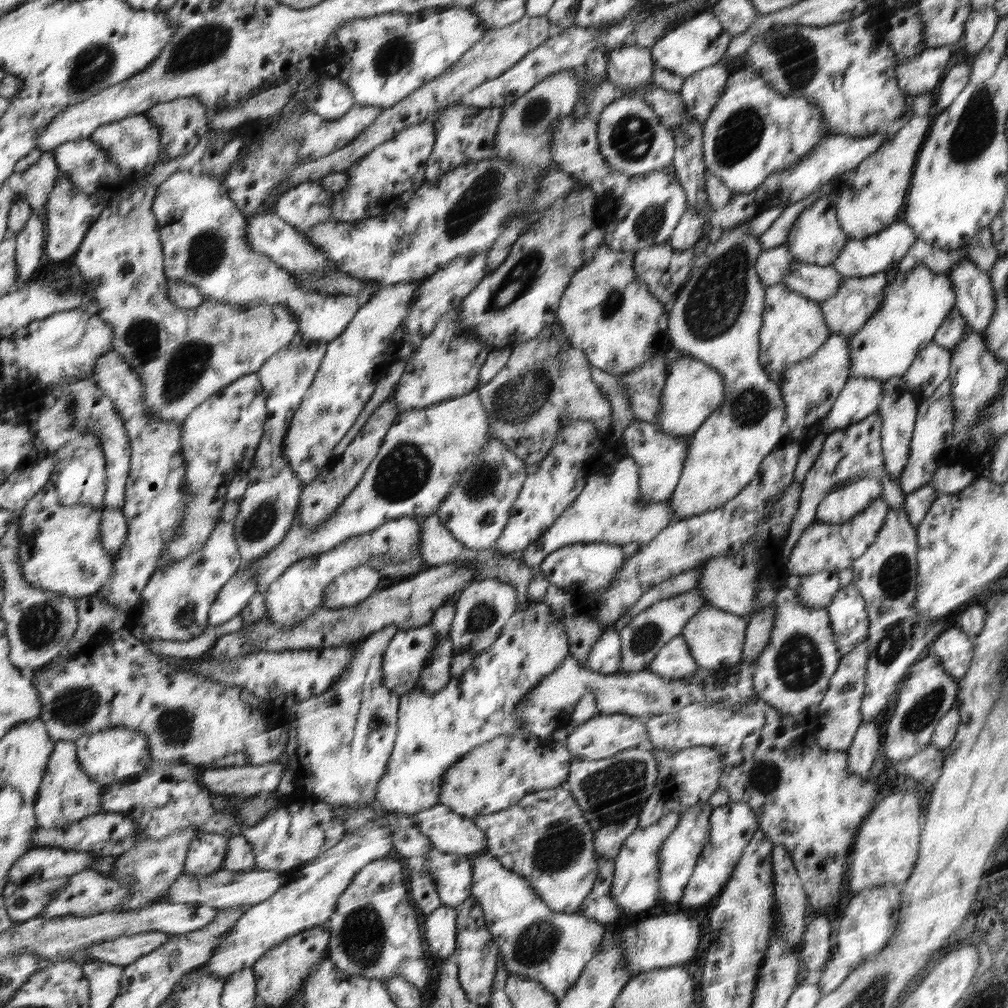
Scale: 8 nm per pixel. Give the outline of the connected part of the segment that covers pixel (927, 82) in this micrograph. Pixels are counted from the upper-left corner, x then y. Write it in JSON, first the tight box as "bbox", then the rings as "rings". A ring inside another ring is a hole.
{"bbox":[896,45,953,96],"rings":[[[953,45],[927,47],[920,54],[901,60],[900,66],[896,69],[900,91],[905,96],[936,91],[948,70],[952,52]]]}

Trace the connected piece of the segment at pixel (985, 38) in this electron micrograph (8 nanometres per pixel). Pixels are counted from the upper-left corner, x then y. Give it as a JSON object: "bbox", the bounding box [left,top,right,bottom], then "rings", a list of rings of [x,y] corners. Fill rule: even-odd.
{"bbox":[964,7,1000,55],"rings":[[[994,7],[982,11],[970,10],[966,19],[964,40],[971,54],[977,55],[991,41],[1000,18]]]}

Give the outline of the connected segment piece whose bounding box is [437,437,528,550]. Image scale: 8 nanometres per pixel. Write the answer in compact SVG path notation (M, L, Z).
M490 438L482 447L472 467L462 474L446 501L441 502L437 517L466 548L494 550L503 534L514 504L527 481L527 464L514 451L504 447L500 438Z

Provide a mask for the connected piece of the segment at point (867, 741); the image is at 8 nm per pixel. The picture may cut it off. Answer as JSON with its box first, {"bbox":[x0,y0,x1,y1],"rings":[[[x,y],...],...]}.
{"bbox":[846,720,880,780],"rings":[[[874,720],[861,723],[850,748],[846,751],[849,770],[866,780],[870,776],[870,768],[878,756],[878,748],[880,748],[880,736],[878,736],[878,726],[874,724]]]}

